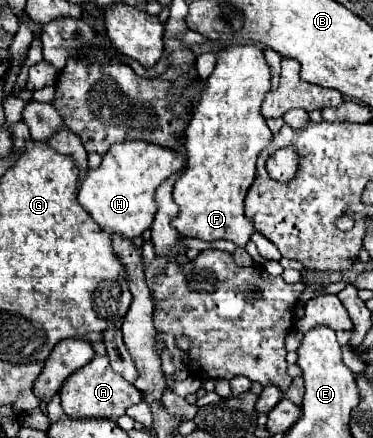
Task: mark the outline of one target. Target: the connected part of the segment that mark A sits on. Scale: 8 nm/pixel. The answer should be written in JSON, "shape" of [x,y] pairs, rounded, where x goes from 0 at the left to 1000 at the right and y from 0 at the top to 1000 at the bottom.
{"shape":[[[255,813],[233,836],[196,849],[174,868],[158,904],[164,904],[164,927],[169,927],[174,945],[196,959],[271,954],[271,959],[303,959],[308,963],[319,950],[335,945],[335,936],[346,927],[378,918],[378,895],[351,872],[340,872],[324,854],[308,854],[298,845],[287,813]]]}

